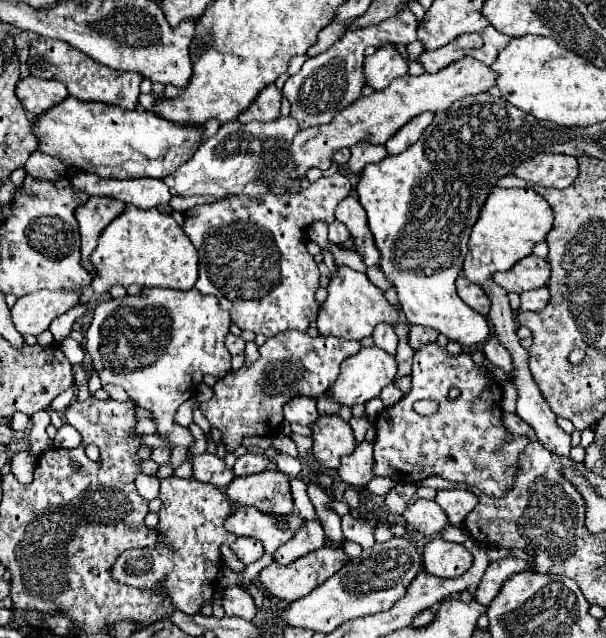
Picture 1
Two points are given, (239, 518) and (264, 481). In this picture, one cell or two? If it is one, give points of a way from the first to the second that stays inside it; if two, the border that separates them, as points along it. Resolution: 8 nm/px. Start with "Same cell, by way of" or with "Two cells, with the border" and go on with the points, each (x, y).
Two cells, with the border (233, 506), (241, 505), (255, 507), (257, 510), (260, 510), (265, 514), (275, 516), (291, 515), (295, 512)

